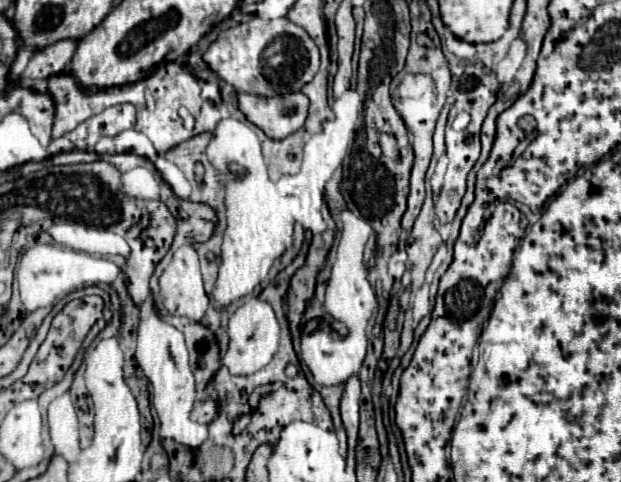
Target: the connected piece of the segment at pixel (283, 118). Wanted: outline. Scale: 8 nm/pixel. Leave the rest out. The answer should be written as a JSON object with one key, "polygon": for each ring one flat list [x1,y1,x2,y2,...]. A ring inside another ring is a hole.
{"polygon":[[240,93,238,109,270,139,280,141,304,125,308,113,308,97,304,93,288,93,278,97]]}

